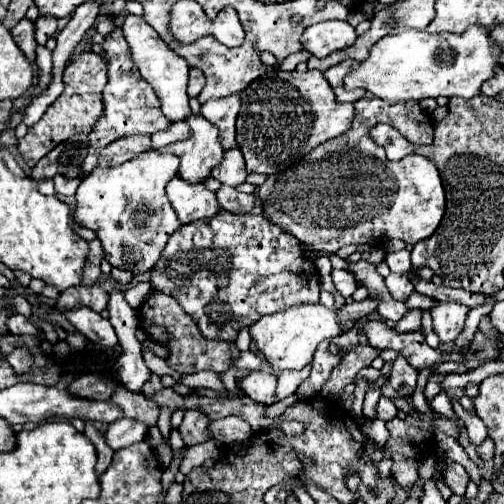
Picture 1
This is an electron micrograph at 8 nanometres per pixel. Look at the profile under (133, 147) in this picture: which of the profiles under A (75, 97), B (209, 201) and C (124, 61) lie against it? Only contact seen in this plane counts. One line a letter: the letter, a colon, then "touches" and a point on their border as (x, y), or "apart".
A: apart
B: apart
C: touches (117, 139)

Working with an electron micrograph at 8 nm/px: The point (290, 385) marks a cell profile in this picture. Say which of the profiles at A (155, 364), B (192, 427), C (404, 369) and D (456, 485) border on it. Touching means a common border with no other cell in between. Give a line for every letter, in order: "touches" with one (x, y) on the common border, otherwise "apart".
A: apart
B: apart
C: apart
D: apart

